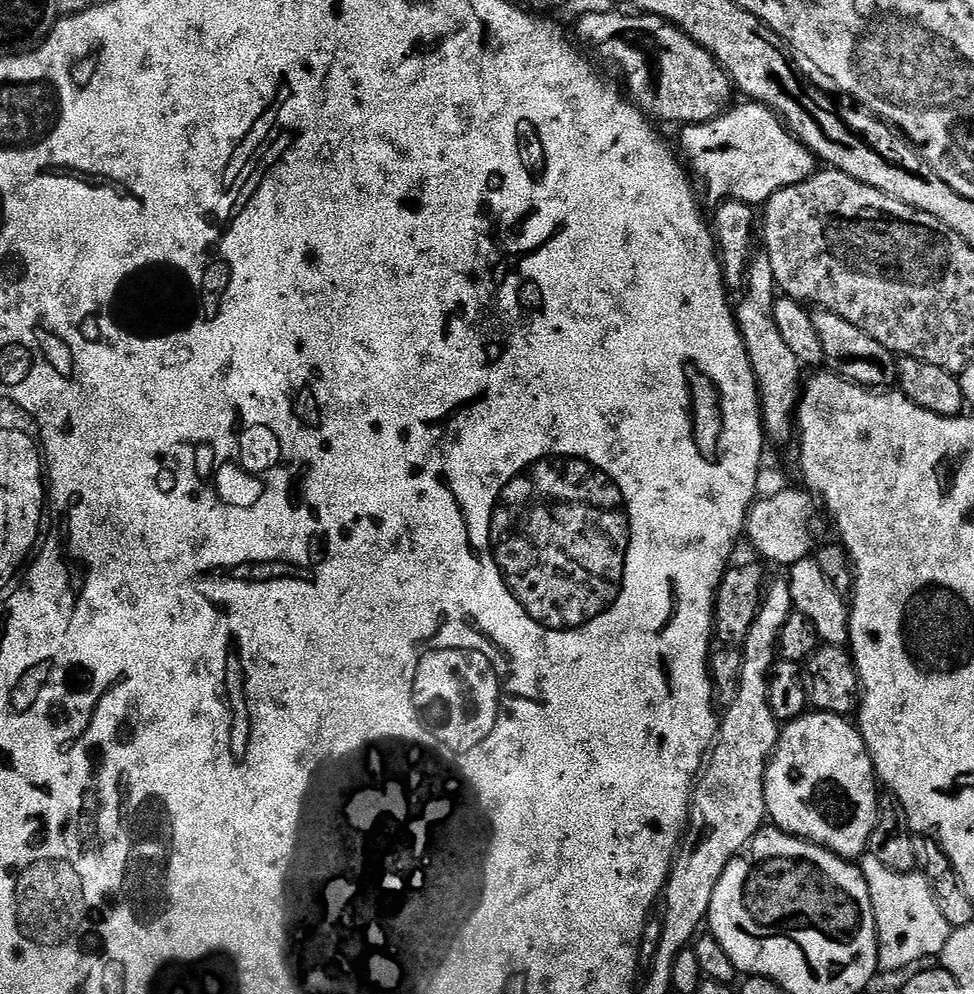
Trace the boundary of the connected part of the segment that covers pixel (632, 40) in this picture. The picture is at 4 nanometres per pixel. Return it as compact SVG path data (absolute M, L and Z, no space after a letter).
M588 12L576 24L579 43L585 49L593 48L597 61L600 59L620 71L632 103L643 106L657 121L669 120L679 126L710 122L727 112L734 97L734 85L727 70L668 20L647 14L632 15L636 16Z

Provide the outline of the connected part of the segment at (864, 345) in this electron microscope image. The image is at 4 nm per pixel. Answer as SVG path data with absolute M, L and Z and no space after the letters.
M816 310L811 318L814 330L818 330L818 342L822 342L827 367L837 376L869 390L888 390L897 383L900 374L897 353L886 350L882 342L870 338L866 330L858 330L858 326L846 322L846 318L838 318L838 314Z

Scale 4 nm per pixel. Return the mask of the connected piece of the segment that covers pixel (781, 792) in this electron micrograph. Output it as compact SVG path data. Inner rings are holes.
M812 710L798 717L797 720L787 721L787 723L783 725L780 740L776 743L776 748L772 752L772 759L769 760L768 769L764 775L764 793L766 794L766 806L768 807L767 819L771 821L775 827L779 828L781 832L787 832L790 836L798 836L800 839L808 841L809 844L818 844L822 848L827 848L828 851L832 852L835 856L843 856L845 860L855 861L868 852L870 836L874 834L876 819L880 816L881 797L879 795L876 796L876 788L878 789L876 771L872 765L868 747L862 738L859 727L857 727L851 719L835 716L829 712L817 712Z

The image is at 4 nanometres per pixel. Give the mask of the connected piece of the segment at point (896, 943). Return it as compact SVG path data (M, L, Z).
M870 854L863 857L862 871L870 890L876 934L880 942L879 967L883 971L885 968L888 972L900 972L915 960L924 960L927 956L939 957L953 928L942 914L940 902L932 891L931 879L919 870L895 872Z

